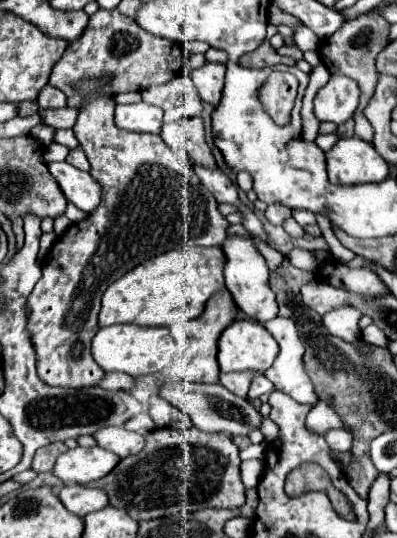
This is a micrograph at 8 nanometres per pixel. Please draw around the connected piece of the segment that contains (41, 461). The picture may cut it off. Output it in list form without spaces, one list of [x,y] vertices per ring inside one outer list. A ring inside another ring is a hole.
[[[54,442],[54,444],[42,446],[36,452],[34,460],[32,460],[32,470],[36,470],[36,472],[50,472],[52,466],[54,466],[54,462],[56,462],[56,458],[62,452],[66,452],[66,450],[68,450],[68,446],[64,442]]]

